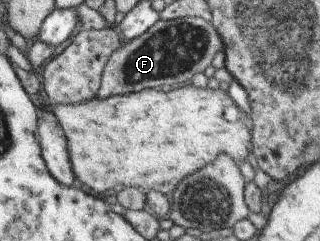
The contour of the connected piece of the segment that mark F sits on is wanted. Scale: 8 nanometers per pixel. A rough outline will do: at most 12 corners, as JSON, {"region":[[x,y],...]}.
{"region":[[159,20],[109,58],[97,99],[191,83],[212,23]]}

